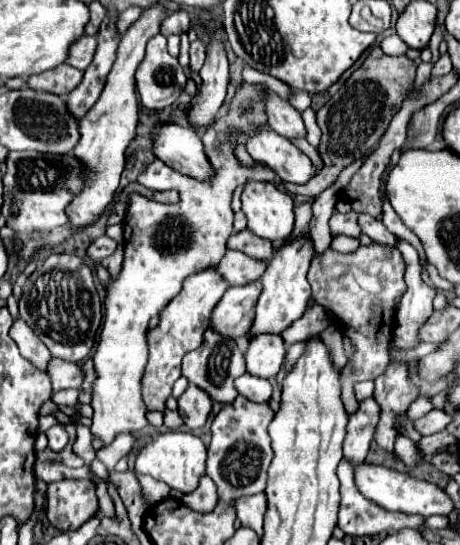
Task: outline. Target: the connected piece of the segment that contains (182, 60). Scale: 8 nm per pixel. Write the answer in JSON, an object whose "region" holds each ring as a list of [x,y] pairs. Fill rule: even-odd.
{"region":[[[186,32],[180,34],[180,53],[178,56],[178,61],[183,68],[189,66],[189,49],[190,41]]]}

